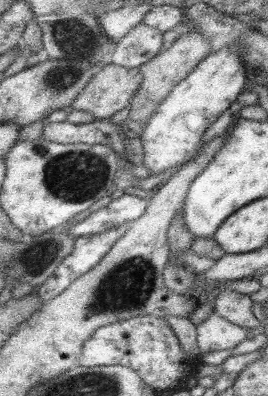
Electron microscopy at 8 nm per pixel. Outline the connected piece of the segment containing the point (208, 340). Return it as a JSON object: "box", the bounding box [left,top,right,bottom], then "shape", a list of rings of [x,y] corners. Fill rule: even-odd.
{"box":[195,310,246,356],"shape":[[[214,310],[206,315],[206,319],[195,325],[195,328],[200,356],[209,351],[234,348],[242,339],[246,339],[246,328],[220,318]]]}

